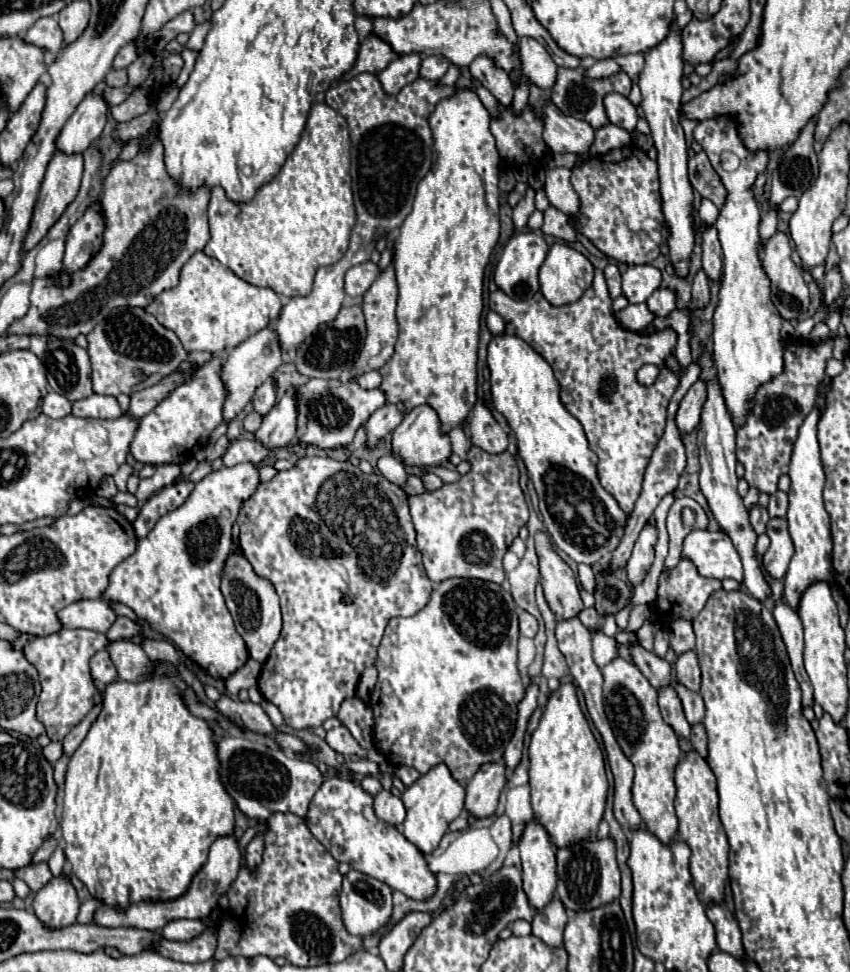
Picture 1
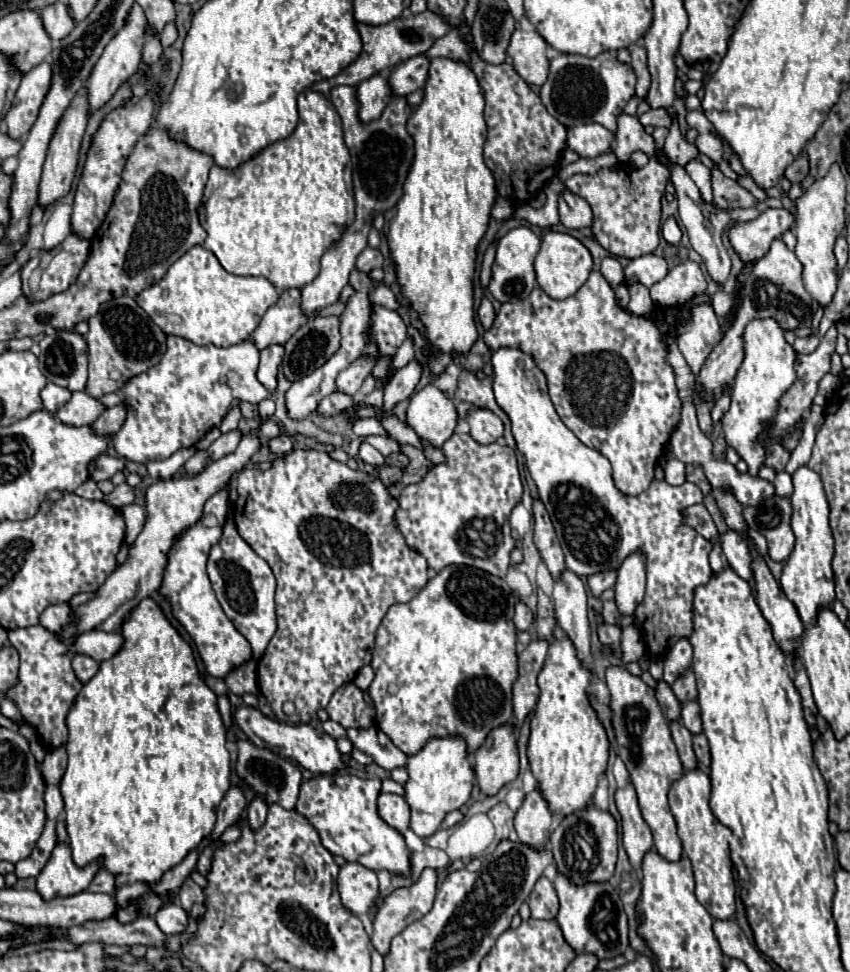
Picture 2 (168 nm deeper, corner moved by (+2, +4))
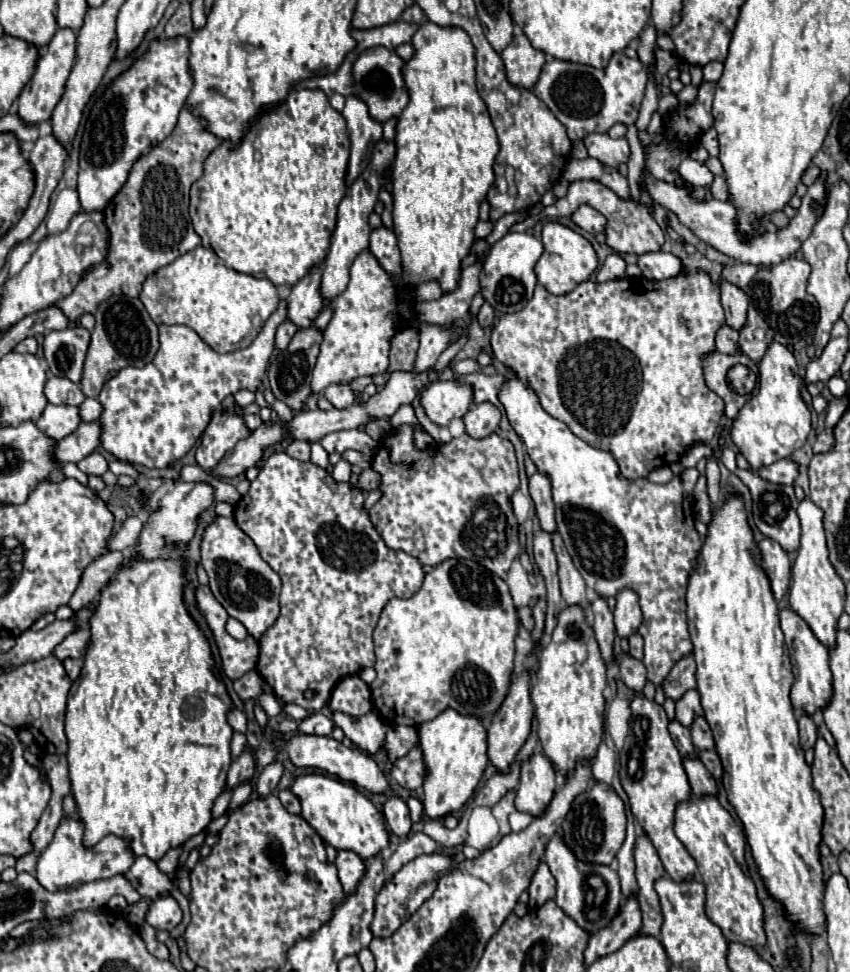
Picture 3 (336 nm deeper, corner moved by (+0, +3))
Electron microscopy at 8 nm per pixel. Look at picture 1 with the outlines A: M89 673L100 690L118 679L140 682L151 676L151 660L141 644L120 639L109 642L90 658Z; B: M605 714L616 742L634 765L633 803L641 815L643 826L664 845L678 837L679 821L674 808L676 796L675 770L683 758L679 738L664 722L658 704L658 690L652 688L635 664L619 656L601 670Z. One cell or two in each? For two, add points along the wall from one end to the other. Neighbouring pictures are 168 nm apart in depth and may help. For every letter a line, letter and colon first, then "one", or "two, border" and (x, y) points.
A: two, border (105, 648), (111, 663), (118, 678)
B: one

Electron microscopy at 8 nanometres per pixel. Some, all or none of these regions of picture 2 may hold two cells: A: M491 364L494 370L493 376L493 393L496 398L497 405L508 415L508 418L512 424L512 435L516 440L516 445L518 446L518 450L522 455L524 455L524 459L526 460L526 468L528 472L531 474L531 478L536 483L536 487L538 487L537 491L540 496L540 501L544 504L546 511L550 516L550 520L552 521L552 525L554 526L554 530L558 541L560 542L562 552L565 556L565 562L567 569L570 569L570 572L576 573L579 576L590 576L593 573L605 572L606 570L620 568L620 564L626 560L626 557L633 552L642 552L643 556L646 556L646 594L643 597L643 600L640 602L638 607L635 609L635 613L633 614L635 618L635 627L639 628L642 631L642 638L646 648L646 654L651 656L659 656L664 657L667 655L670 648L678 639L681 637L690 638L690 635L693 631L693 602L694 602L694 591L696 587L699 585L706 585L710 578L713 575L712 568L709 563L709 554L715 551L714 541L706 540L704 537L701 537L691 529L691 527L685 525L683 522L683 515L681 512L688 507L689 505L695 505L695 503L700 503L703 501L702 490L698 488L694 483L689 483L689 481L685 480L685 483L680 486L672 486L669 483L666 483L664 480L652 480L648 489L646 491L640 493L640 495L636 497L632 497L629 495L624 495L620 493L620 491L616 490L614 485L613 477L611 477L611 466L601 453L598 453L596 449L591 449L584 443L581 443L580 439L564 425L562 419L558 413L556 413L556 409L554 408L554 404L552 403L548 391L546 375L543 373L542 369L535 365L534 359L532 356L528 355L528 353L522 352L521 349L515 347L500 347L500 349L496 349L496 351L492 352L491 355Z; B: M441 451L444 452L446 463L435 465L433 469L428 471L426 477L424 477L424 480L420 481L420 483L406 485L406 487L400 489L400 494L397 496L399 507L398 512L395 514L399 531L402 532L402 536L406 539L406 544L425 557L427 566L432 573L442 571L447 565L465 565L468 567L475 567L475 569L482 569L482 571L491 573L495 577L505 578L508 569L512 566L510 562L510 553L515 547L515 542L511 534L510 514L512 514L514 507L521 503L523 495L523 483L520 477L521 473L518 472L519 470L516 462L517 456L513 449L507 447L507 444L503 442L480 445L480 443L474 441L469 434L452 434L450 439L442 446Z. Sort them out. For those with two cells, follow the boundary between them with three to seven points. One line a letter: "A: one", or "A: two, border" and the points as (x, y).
A: one
B: one

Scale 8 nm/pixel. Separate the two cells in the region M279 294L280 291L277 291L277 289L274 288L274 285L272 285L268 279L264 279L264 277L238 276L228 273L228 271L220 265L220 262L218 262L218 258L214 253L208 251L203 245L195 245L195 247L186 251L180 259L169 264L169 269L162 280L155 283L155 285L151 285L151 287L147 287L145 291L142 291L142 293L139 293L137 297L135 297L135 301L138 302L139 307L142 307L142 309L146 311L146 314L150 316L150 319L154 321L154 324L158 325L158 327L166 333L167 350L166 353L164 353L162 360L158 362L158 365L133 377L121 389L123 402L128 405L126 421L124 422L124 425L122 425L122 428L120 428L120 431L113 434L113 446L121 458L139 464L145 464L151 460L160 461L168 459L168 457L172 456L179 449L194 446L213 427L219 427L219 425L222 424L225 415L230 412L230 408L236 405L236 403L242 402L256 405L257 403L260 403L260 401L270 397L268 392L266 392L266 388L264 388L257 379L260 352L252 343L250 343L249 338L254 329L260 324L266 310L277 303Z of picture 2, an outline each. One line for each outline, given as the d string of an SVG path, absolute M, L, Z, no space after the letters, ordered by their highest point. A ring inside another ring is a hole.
M195 245L169 264L165 277L139 293L135 301L167 336L183 337L196 345L231 347L249 340L266 310L277 303L279 294L264 277L228 273L214 253Z
M167 336L167 350L154 368L133 377L122 387L123 402L128 405L126 421L118 433L113 434L113 446L121 458L134 463L164 460L182 448L192 447L213 427L219 427L225 415L236 403L254 404L270 396L257 379L260 352L249 340L232 345L196 345L183 337Z

